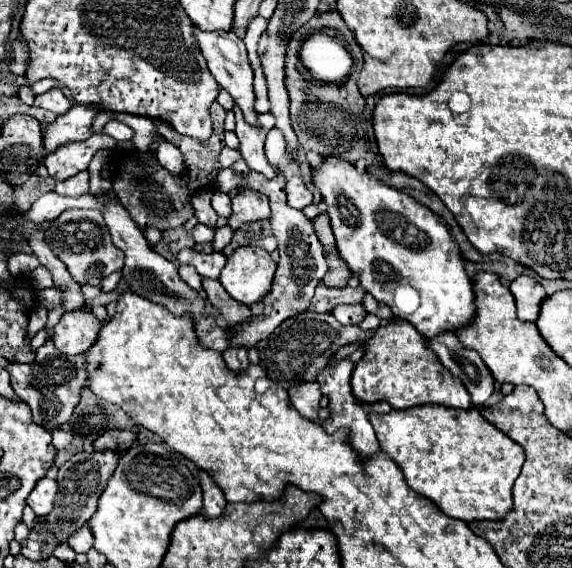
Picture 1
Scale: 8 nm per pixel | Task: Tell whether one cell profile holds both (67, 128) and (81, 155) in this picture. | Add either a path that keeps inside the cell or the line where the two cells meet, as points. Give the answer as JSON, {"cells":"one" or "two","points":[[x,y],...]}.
{"cells":"two","points":[[48,153],[54,152],[59,146],[68,143],[75,143],[78,141],[88,140],[94,134]]}

